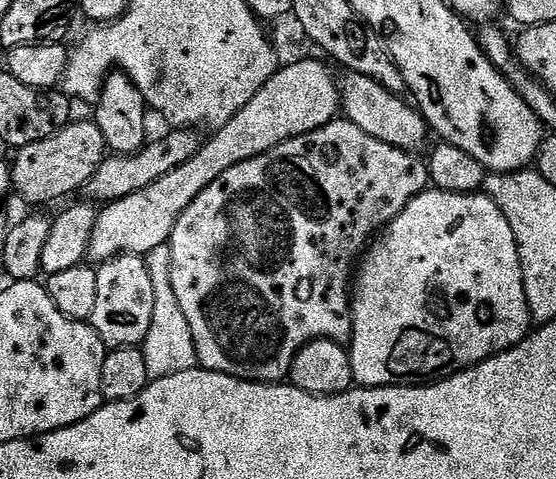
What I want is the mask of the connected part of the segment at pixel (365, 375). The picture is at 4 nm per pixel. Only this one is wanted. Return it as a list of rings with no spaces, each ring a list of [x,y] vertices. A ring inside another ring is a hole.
[[[422,191],[408,201],[406,208],[391,223],[386,224],[381,234],[369,244],[368,250],[361,256],[356,267],[356,278],[352,283],[352,314],[354,328],[350,334],[348,350],[354,381],[359,387],[400,387],[411,381],[430,381],[443,373],[474,367],[488,357],[499,355],[502,351],[514,347],[521,339],[526,338],[531,330],[532,320],[522,280],[516,237],[512,233],[512,225],[508,225],[508,217],[500,213],[498,206],[485,193],[462,195],[459,191]]]

